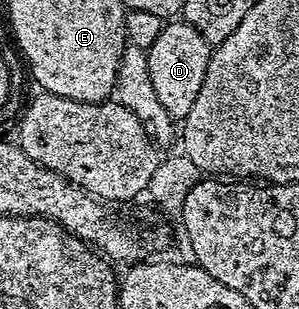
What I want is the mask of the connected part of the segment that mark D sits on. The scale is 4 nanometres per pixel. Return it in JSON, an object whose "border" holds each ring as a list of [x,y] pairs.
{"border":[[[169,21],[162,26],[159,37],[155,37],[155,45],[149,47],[147,54],[151,82],[160,104],[172,120],[184,121],[191,113],[191,105],[195,105],[195,97],[199,97],[199,89],[203,89],[211,45],[190,23]]]}

